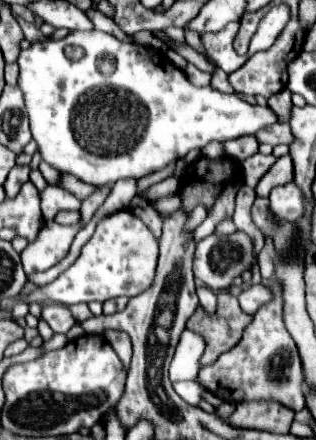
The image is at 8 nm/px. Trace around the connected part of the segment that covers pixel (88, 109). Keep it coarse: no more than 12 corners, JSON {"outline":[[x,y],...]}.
{"outline":[[101,30],[19,54],[41,160],[143,178],[277,122]]}

